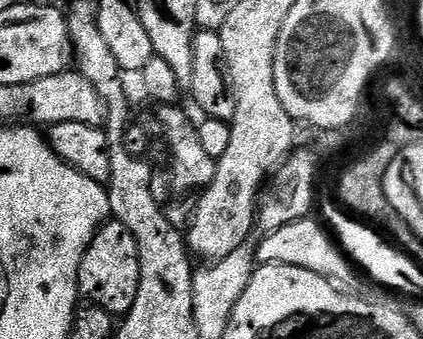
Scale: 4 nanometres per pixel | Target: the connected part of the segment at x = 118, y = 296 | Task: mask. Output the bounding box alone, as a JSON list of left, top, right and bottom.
[79,219,139,315]

